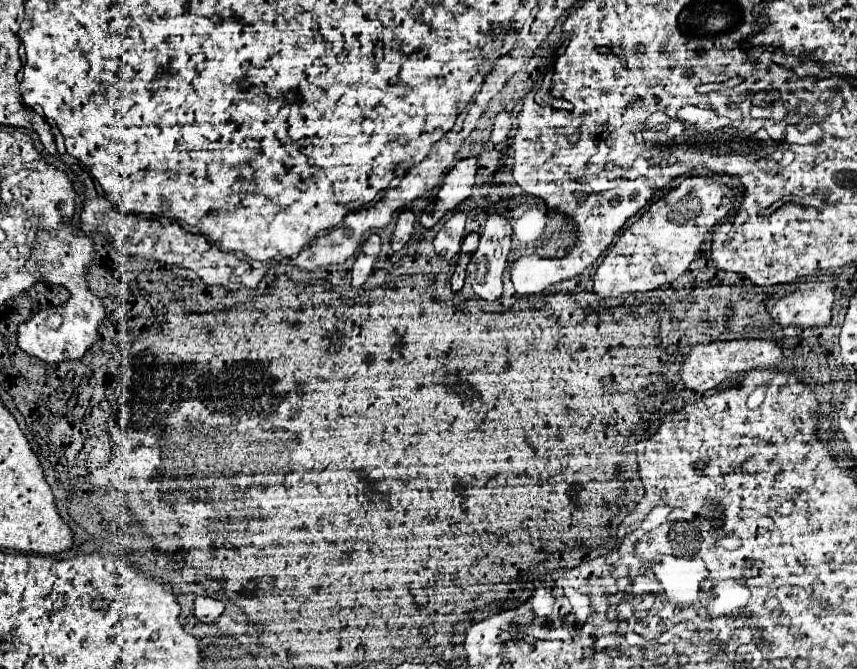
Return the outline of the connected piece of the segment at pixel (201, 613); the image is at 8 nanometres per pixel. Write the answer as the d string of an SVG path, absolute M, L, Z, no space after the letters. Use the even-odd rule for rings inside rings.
M197 597L195 599L195 617L203 623L215 621L225 611L225 605L219 599L211 597Z

